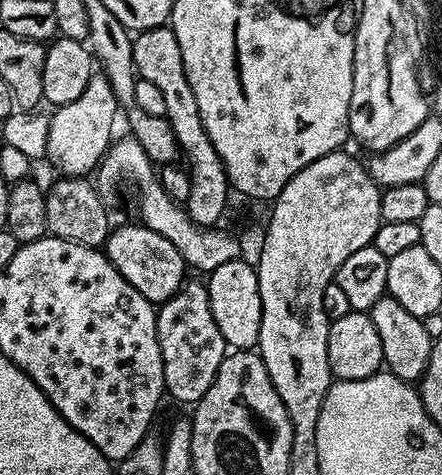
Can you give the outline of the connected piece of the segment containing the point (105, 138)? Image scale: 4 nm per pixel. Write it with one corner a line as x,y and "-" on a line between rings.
95,73
88,81
84,93
76,97
76,101
57,108
53,113
55,115
49,116
50,129
45,158
51,159
62,170
59,172
63,176
89,176
110,150
115,138
114,122
120,119
120,108
116,101
116,93
112,93
112,85
108,85
105,75

